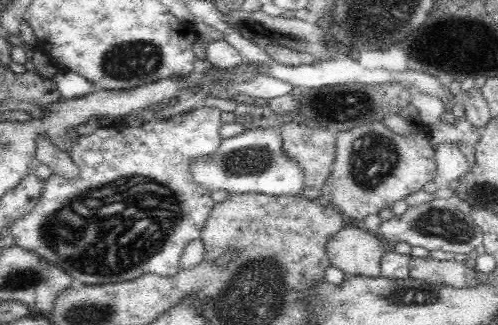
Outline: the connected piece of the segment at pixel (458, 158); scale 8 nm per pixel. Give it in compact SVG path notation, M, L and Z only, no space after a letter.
M440 143L434 150L437 175L452 185L470 169L467 158L457 143Z

